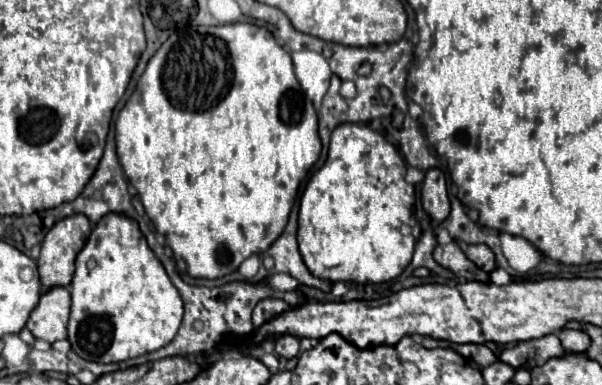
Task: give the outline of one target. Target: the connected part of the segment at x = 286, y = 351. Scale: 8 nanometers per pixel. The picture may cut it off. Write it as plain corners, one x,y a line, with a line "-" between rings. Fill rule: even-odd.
284,334
276,338
276,354
282,358
294,358
300,352
300,340
292,334

